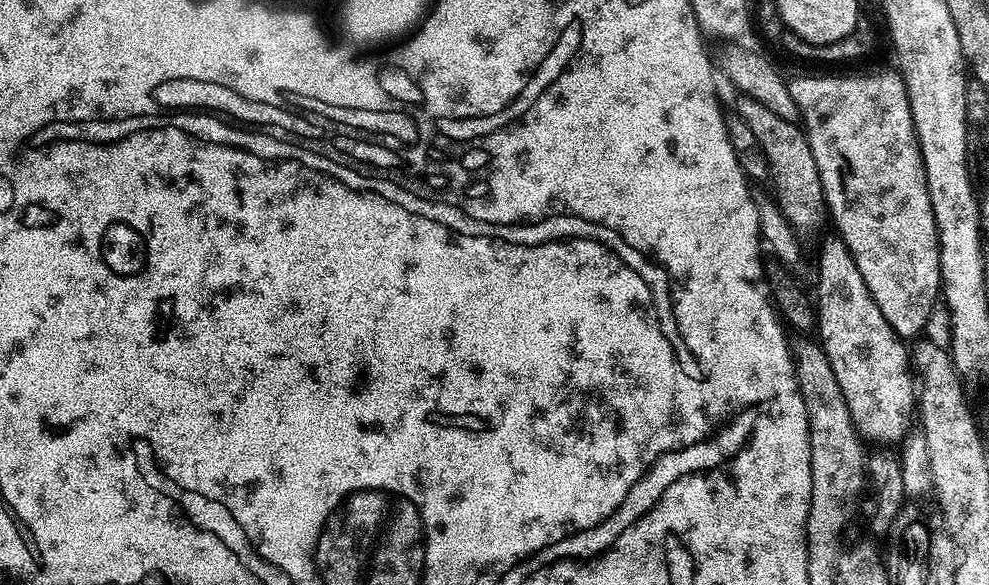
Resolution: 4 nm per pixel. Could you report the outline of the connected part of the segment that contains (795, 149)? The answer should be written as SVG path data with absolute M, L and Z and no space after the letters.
M749 96L737 99L735 115L744 119L746 126L754 130L754 138L762 146L762 154L768 163L770 188L782 214L793 226L800 224L820 224L826 220L824 191L818 174L818 166L814 162L814 154L810 150L810 142L799 123L778 118L774 110L766 110L762 102Z

